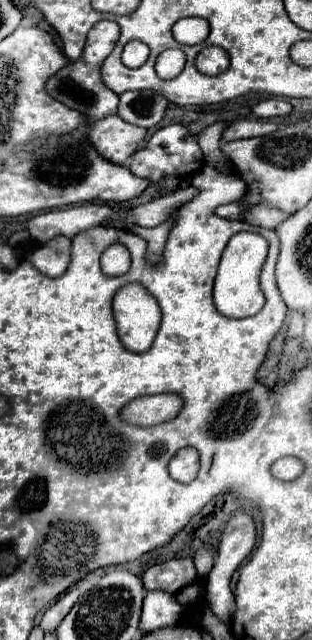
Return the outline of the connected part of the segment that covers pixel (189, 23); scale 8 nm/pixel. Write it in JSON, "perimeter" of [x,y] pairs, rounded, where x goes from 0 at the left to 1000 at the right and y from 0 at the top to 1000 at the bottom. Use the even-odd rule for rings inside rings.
{"perimeter":[[[609,27],[609,30],[583,30],[551,42],[551,55],[571,67],[583,70],[628,70],[647,67],[667,58],[667,33],[660,30],[635,30],[635,27]]]}

